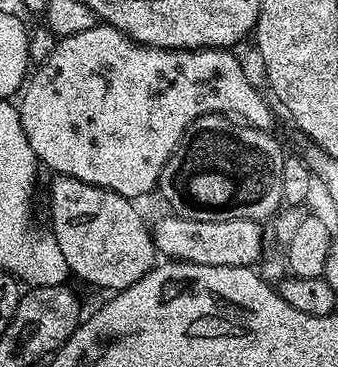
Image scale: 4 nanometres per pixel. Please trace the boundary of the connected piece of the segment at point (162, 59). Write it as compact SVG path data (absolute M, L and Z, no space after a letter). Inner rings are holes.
M107 25L91 27L86 33L74 33L57 44L45 57L44 64L31 72L18 99L26 141L30 141L30 149L34 149L37 160L56 175L78 177L78 181L110 189L136 201L139 195L148 195L151 191L153 194L157 190L166 161L170 161L188 126L198 121L198 117L226 115L266 132L273 130L273 104L268 104L256 92L231 50L204 47L201 51L175 51L146 47Z

